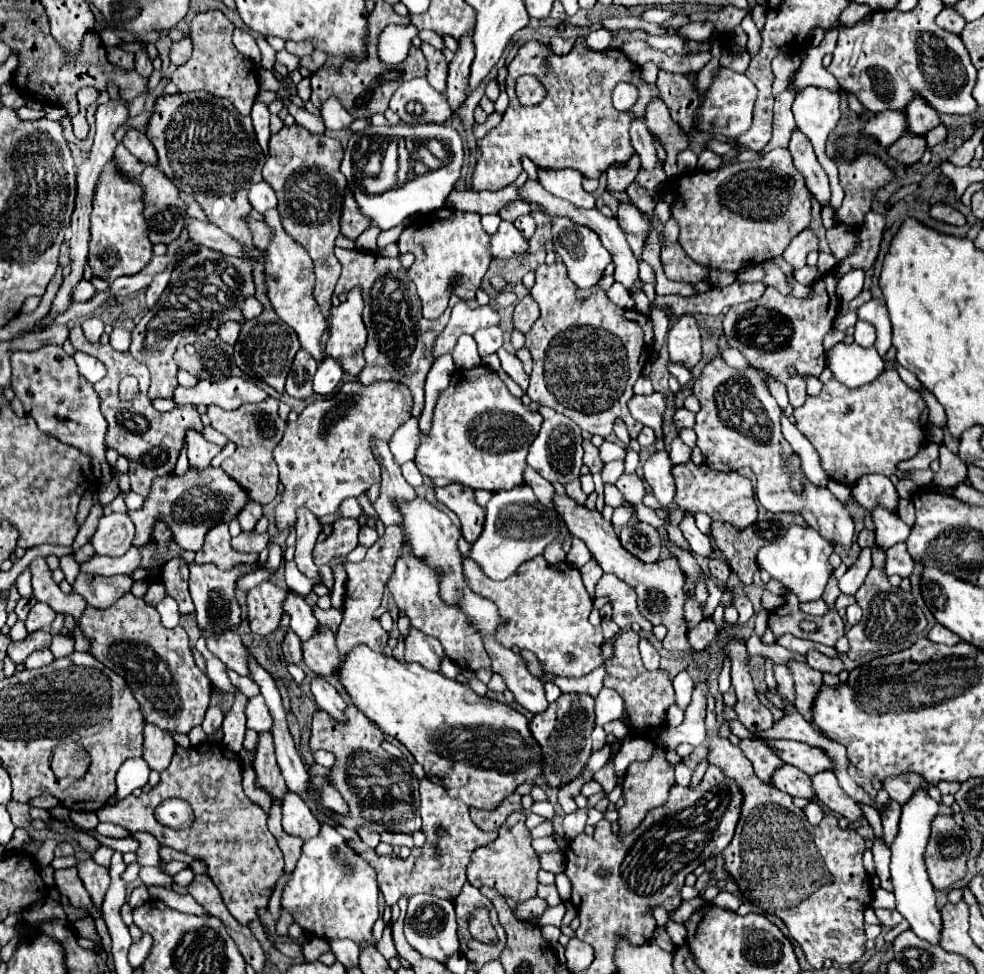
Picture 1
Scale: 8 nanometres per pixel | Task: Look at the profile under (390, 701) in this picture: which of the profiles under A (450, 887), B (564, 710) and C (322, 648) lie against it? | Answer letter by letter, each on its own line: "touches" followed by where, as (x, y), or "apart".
A: touches (446, 792)
B: touches (539, 746)
C: touches (339, 667)

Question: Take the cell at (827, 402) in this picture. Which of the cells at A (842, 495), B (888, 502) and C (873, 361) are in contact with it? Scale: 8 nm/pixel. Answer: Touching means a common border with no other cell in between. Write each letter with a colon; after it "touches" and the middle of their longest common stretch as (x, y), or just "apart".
A: touches (841, 483)
B: touches (870, 474)
C: touches (859, 385)

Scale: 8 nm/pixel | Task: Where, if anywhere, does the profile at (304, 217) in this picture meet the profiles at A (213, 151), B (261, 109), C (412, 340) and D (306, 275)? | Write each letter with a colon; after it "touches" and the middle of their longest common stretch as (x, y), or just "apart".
A: touches (262, 167)
B: touches (268, 144)
C: touches (340, 265)
D: touches (307, 256)

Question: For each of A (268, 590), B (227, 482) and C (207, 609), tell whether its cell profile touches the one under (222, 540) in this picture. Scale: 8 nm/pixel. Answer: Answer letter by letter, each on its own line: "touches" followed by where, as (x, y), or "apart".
A: apart
B: touches (208, 532)
C: touches (224, 568)

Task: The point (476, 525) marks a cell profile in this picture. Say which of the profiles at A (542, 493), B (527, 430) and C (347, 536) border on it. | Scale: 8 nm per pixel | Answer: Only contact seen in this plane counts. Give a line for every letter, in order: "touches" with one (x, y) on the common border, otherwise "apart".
A: apart
B: touches (465, 485)
C: apart

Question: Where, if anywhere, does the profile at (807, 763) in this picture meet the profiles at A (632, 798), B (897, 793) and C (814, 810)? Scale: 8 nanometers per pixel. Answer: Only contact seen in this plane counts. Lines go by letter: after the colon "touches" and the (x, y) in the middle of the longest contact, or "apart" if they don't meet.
A: apart
B: apart
C: apart

